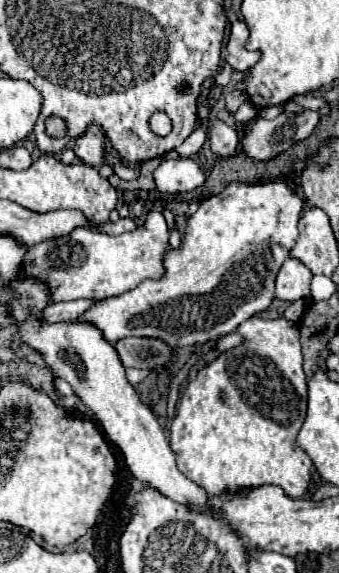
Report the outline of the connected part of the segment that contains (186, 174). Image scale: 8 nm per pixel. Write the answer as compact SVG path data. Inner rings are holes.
M177 158L177 160L163 160L155 172L155 188L165 194L181 194L195 190L205 182L205 174L199 164L191 158Z

